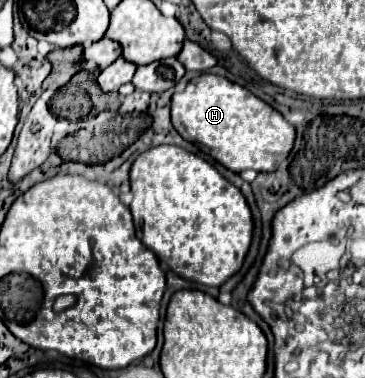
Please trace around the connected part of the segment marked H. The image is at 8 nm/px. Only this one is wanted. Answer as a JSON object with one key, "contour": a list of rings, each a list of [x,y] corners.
{"contour":[[[202,73],[188,81],[186,89],[172,95],[172,125],[202,153],[210,155],[226,169],[240,173],[244,169],[274,171],[294,145],[294,127],[268,103],[224,77]]]}

